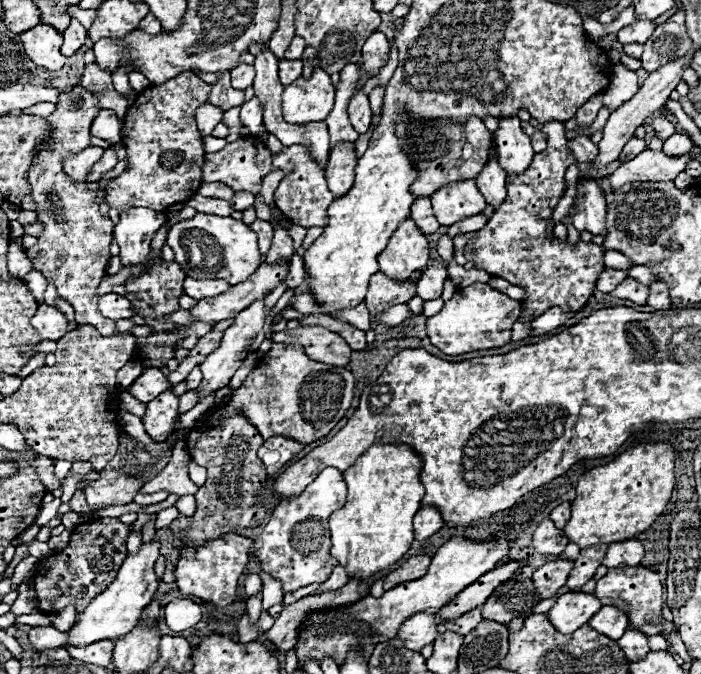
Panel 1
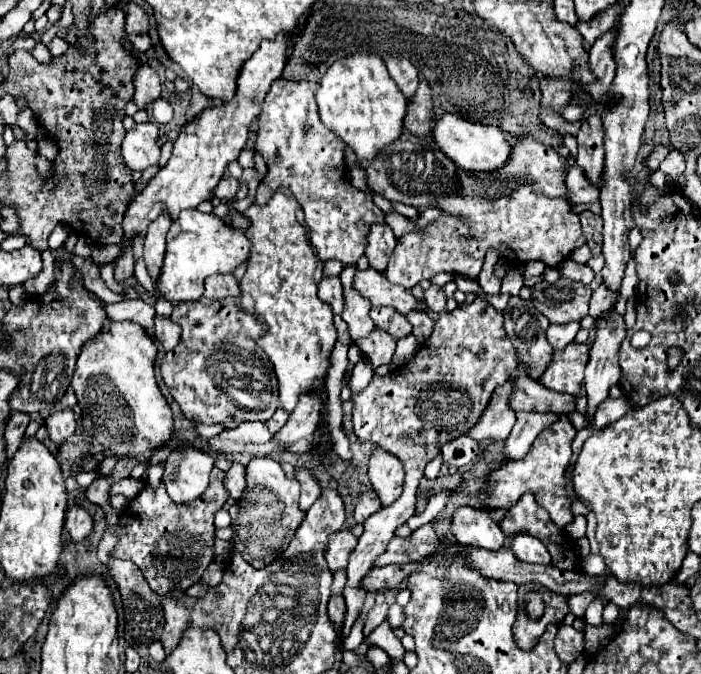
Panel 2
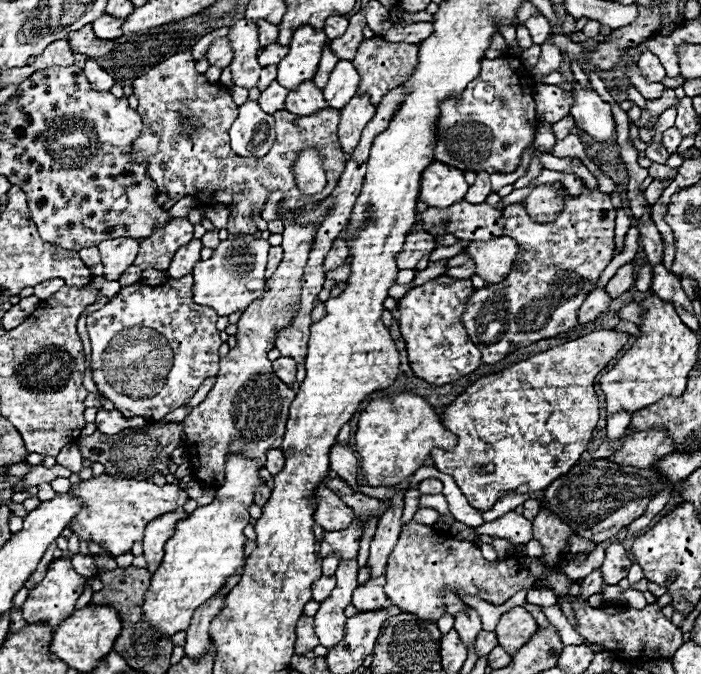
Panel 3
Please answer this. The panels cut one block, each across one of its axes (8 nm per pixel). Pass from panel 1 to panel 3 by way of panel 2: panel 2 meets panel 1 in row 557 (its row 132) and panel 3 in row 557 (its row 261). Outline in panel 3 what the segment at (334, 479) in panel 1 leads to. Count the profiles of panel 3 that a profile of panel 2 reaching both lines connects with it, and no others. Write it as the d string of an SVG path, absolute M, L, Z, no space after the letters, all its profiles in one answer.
M354 524L352 532L324 532L324 538L320 544L320 556L328 558L330 554L338 554L340 562L356 560L358 548L360 548L360 538L364 534L360 530L362 530L362 526Z

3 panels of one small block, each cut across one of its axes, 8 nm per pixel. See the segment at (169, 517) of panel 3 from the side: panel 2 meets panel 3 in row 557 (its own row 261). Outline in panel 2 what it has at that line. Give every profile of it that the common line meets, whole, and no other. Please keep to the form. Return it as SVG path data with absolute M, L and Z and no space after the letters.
M168 216L156 218L148 226L148 234L144 238L144 262L148 268L148 274L152 276L154 286L158 286L158 278L162 272L162 262L164 262L164 246L166 246L166 234L170 230L172 220Z

